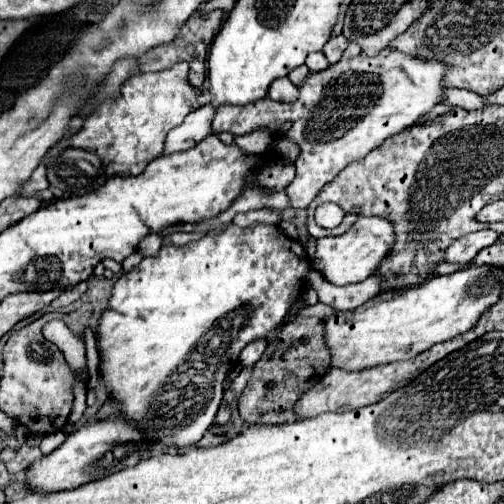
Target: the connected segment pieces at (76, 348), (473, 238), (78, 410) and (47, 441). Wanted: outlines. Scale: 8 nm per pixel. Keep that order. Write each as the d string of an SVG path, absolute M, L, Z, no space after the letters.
M51 320L43 326L43 336L47 336L47 340L51 340L63 354L65 358L69 358L67 362L71 364L71 368L83 368L85 364L85 344L79 336L75 336L65 322L61 320Z
M477 230L467 236L461 236L451 242L451 246L443 254L443 262L457 264L457 266L469 266L475 258L475 254L487 246L491 246L499 238L493 230Z
M79 384L77 388L75 388L75 404L73 404L73 412L71 412L71 416L69 416L69 422L73 424L73 422L77 422L81 416L83 416L83 412L85 412L85 386L83 384Z
M57 431L46 435L41 441L39 448L43 455L50 454L58 448L66 439L66 435L62 431Z

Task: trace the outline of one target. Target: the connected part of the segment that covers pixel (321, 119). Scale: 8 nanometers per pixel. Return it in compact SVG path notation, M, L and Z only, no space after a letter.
M389 48L377 56L359 54L351 60L341 58L337 64L311 74L301 84L301 94L293 104L263 98L249 106L221 106L215 112L213 132L249 134L257 128L275 132L285 120L293 126L285 134L301 146L295 162L295 180L285 188L293 208L307 208L325 184L329 184L351 162L363 160L373 148L389 136L403 132L419 122L433 106L443 102L445 74L451 66L439 60L423 60Z

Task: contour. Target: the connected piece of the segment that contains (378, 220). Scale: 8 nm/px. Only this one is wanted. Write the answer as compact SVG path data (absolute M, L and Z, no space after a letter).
M359 216L357 222L345 234L317 240L317 254L315 254L313 266L331 284L345 286L345 284L361 282L379 268L383 258L391 252L393 244L395 244L395 232L393 232L393 224L387 218L383 218L383 216L369 216L369 218Z

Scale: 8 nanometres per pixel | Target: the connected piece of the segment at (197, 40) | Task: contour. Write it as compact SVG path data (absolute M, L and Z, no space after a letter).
M215 10L215 12L209 12L207 16L191 16L179 30L177 38L167 42L167 44L161 44L161 46L155 46L151 50L147 50L141 58L143 58L143 72L151 72L151 70L165 70L169 66L173 66L175 62L189 62L191 66L191 72L189 72L189 82L193 86L203 86L203 80L205 80L205 60L207 60L207 52L213 44L213 38L217 36L219 28L223 24L223 12L221 10Z

